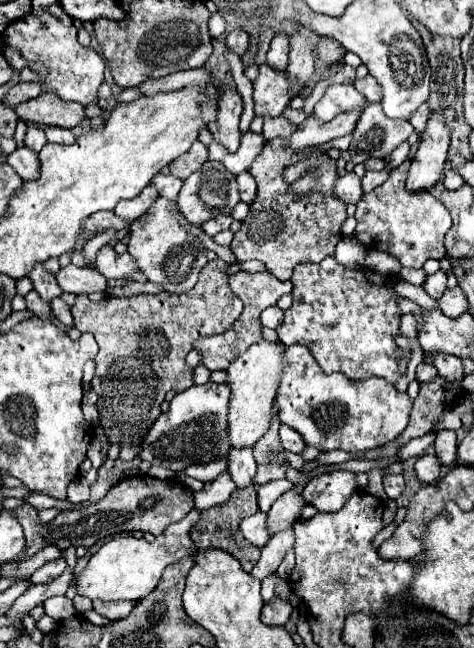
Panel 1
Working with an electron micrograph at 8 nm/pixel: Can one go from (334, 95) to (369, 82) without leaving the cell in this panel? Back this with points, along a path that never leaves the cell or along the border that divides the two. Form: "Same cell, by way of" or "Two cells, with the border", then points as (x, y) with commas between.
Two cells, with the border (353, 84), (353, 86), (355, 86), (355, 88), (360, 92), (360, 95), (363, 95), (370, 103)

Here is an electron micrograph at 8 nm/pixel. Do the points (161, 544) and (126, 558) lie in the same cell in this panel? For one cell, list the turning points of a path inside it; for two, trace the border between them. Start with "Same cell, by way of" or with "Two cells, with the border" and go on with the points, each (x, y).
Same cell, by way of (144, 556)

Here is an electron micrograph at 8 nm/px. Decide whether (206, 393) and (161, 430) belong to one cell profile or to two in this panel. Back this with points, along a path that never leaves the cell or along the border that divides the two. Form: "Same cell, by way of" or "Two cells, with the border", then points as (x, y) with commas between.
Same cell, by way of (183, 410)

